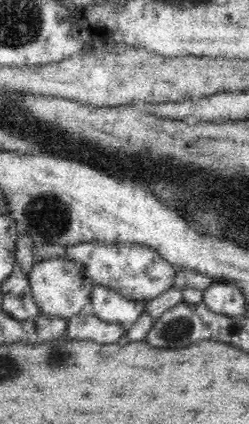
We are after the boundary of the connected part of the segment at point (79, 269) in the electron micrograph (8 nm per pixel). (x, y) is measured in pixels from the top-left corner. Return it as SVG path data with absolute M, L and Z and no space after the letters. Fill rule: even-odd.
M60 256L43 259L32 267L29 273L29 284L34 301L40 313L51 318L69 320L76 314L88 311L91 303L91 291L95 284L85 273L85 268L72 258Z

